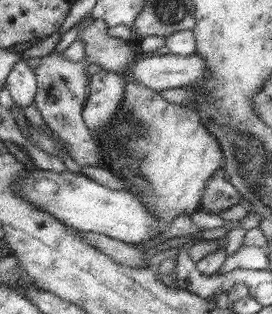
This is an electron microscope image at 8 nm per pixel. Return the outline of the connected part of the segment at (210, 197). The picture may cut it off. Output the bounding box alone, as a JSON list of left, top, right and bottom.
[202,169,241,214]

